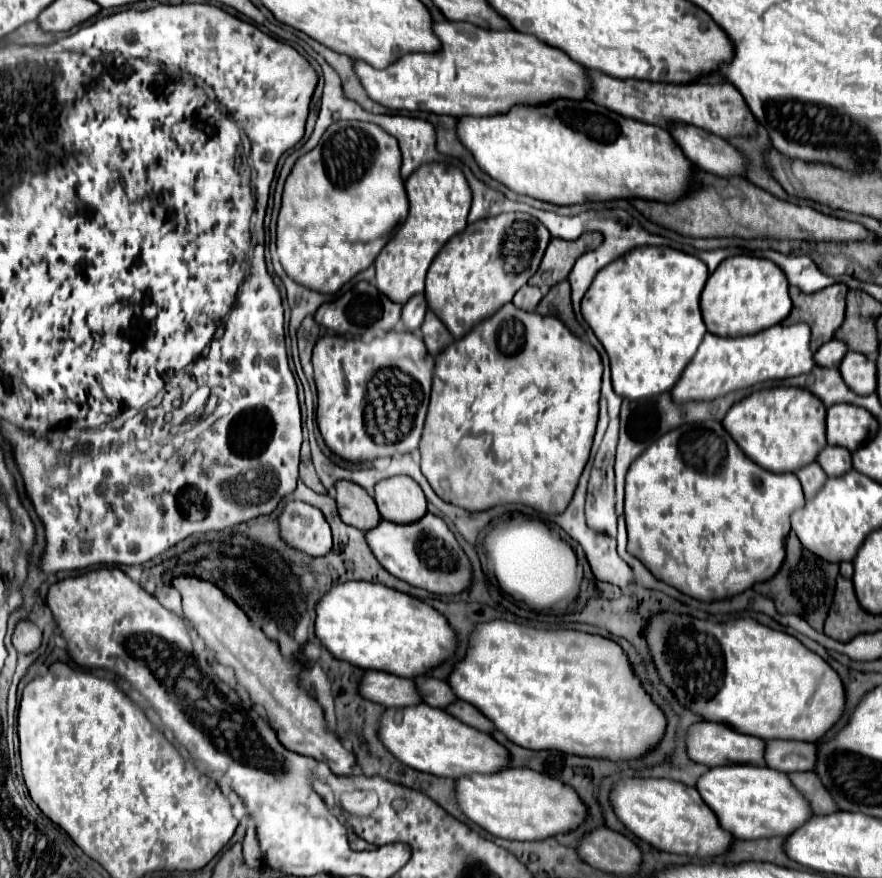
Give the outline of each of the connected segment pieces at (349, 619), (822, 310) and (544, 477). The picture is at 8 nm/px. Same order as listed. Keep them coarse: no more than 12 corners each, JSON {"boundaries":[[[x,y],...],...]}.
{"boundaries":[[[379,583],[315,605],[315,635],[361,669],[413,679],[455,649],[447,619]],[[835,283],[817,293],[791,287],[793,309],[783,321],[811,325],[817,351],[845,319],[849,287]],[[503,305],[435,357],[421,473],[557,515],[603,365]]]}

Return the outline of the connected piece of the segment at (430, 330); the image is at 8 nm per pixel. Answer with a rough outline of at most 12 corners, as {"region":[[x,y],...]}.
{"region":[[433,311],[427,313],[421,333],[427,351],[435,357],[453,335]]}

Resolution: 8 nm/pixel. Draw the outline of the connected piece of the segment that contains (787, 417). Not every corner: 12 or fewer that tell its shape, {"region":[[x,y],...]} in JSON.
{"region":[[801,387],[761,389],[723,427],[773,473],[815,461],[825,405]]}

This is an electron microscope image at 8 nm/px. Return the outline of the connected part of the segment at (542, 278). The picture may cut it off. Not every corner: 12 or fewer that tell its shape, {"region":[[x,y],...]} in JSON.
{"region":[[599,233],[551,239],[529,285],[553,287],[599,245]]}

